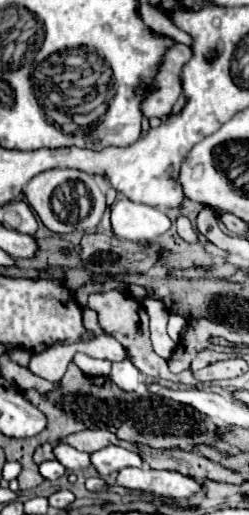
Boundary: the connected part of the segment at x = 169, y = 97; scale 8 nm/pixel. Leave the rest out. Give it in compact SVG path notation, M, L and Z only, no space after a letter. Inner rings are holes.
M181 43L173 45L165 53L159 75L157 75L155 85L153 85L155 89L147 95L147 99L141 105L143 115L147 119L165 117L171 113L177 97L181 95L181 79L179 79L181 67L187 63L189 57L191 57L191 49L181 45Z

